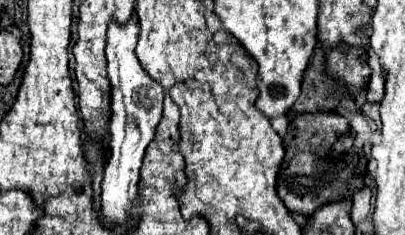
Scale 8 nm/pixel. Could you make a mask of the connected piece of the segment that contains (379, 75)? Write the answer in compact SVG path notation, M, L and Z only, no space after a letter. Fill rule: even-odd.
M375 71L367 83L367 101L379 103L383 99L383 71Z

